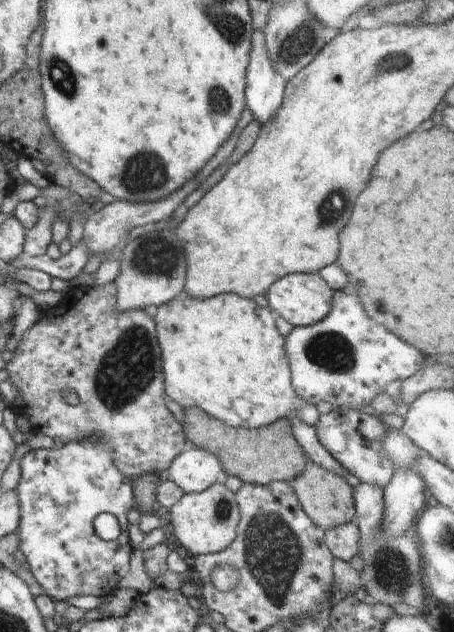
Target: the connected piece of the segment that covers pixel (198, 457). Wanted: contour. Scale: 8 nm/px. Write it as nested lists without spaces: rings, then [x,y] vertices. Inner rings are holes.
[[[187,443],[167,472],[168,480],[179,486],[184,493],[202,492],[224,478],[223,468],[212,453]]]

